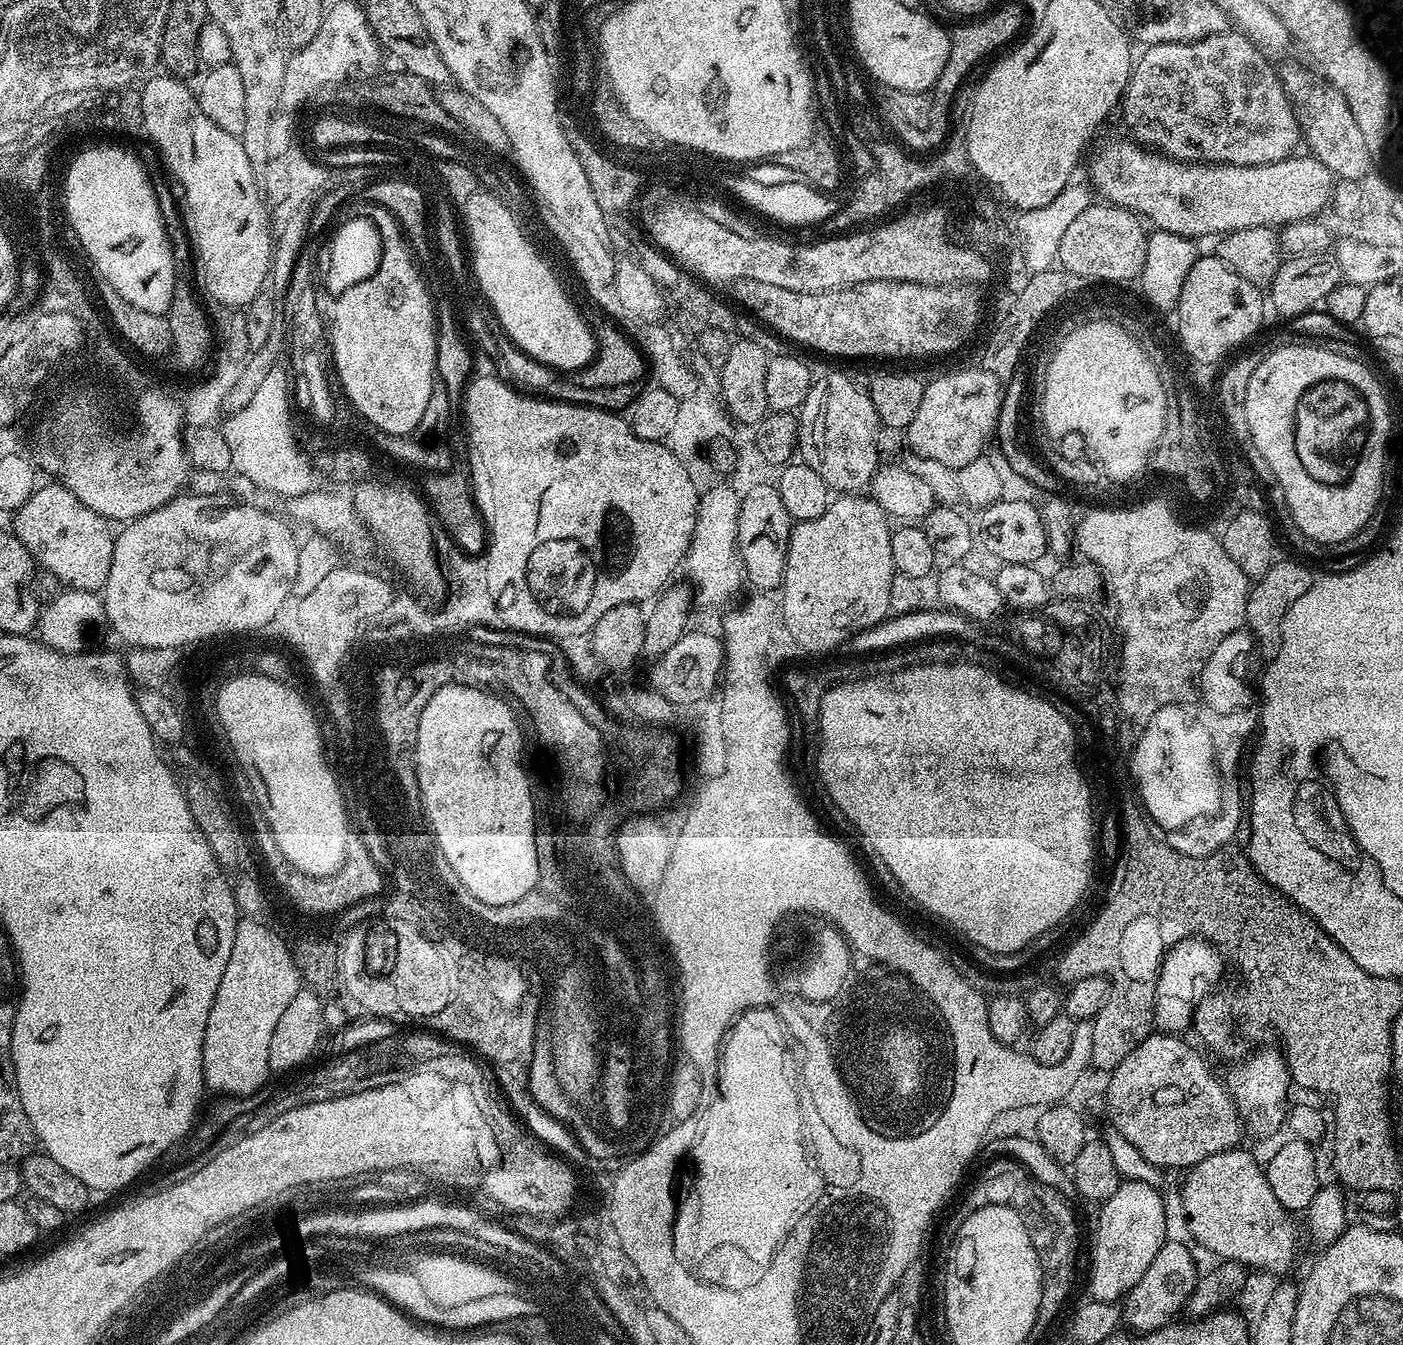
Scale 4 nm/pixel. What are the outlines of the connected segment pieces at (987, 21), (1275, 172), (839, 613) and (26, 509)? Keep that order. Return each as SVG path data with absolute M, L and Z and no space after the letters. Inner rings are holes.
M1004 4L997 12L991 12L992 11L989 11L987 14L984 14L989 14L989 16L981 15L971 22L964 22L964 25L962 25L961 28L955 29L953 27L951 29L950 35L952 41L950 42L950 58L946 58L946 66L942 66L942 74L938 74L936 84L931 90L931 129L933 131L945 131L945 129L949 127L950 109L953 107L954 101L961 91L962 85L960 85L960 83L971 74L972 67L974 67L983 56L990 55L995 48L1000 48L1003 44L1008 43L1008 45L1011 45L1013 41L1021 35L1020 27L1024 24L1024 12L1018 5Z
M1123 139L1093 154L1088 164L1091 187L1099 195L1101 192L1107 203L1128 209L1162 232L1216 238L1254 226L1283 226L1319 217L1332 199L1332 171L1311 154L1293 154L1286 160L1258 166L1186 164Z
M840 494L828 505L826 514L820 515L813 520L802 520L793 523L790 542L788 543L788 553L786 554L786 570L784 571L784 583L782 593L782 607L785 616L785 624L789 628L792 636L792 644L797 648L805 648L808 652L832 652L836 647L847 645L852 637L862 630L873 628L875 624L881 624L890 614L890 586L894 575L892 566L892 538L893 529L888 529L890 517L882 510L882 506L868 494Z
M48 482L45 488L44 485L37 487L30 499L21 508L16 509L14 519L16 519L15 536L26 546L26 550L30 552L35 563L43 571L45 568L50 575L57 576L64 583L65 589L103 593L106 578L110 578L110 558L114 558L114 542L116 541L113 525L106 517L90 510L86 502L78 502L78 498L74 498L74 494L70 494L70 490L63 484Z

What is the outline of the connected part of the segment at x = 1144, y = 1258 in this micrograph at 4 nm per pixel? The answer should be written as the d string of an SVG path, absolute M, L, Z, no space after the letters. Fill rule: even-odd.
M1125 1179L1118 1190L1099 1205L1100 1217L1092 1240L1092 1269L1088 1272L1091 1299L1107 1304L1123 1301L1169 1239L1168 1216L1164 1213L1160 1190L1155 1184Z

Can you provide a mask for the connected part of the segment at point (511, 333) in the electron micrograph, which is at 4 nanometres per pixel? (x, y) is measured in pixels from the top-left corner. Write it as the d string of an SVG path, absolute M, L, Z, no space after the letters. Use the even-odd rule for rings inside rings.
M480 196L473 197L462 217L462 224L468 227L468 240L472 243L470 268L474 273L475 283L484 293L503 335L526 356L532 356L538 363L547 364L552 370L563 370L571 374L578 368L585 368L596 354L596 338L589 321L580 317L583 316L581 309L569 306L568 300L560 296L552 276L546 274L542 266L538 266L538 261L530 254L528 244L524 244L517 234L518 229L512 225L512 220L506 218L506 213L498 210L498 205L490 202L488 196Z

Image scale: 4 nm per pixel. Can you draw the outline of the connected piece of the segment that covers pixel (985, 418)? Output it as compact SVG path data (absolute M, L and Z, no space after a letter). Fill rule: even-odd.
M977 372L976 375L969 377L967 384L963 381L955 381L952 390L960 394L964 387L968 387L973 396L946 396L948 386L941 381L935 383L929 379L924 385L922 402L918 405L918 415L914 417L914 422L906 429L908 444L912 447L910 450L912 456L921 456L922 458L934 458L934 462L942 462L942 466L950 466L953 470L960 469L978 458L985 451L984 443L993 439L993 434L989 431L992 422L998 422L996 415L996 381L992 376L987 376L984 372Z

